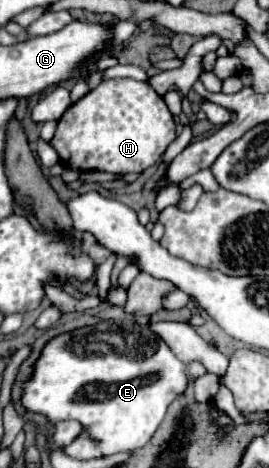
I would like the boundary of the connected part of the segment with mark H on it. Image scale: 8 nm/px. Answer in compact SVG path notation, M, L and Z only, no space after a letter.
M107 79L63 113L49 145L73 171L143 173L161 161L175 137L173 115L151 85L135 79Z

